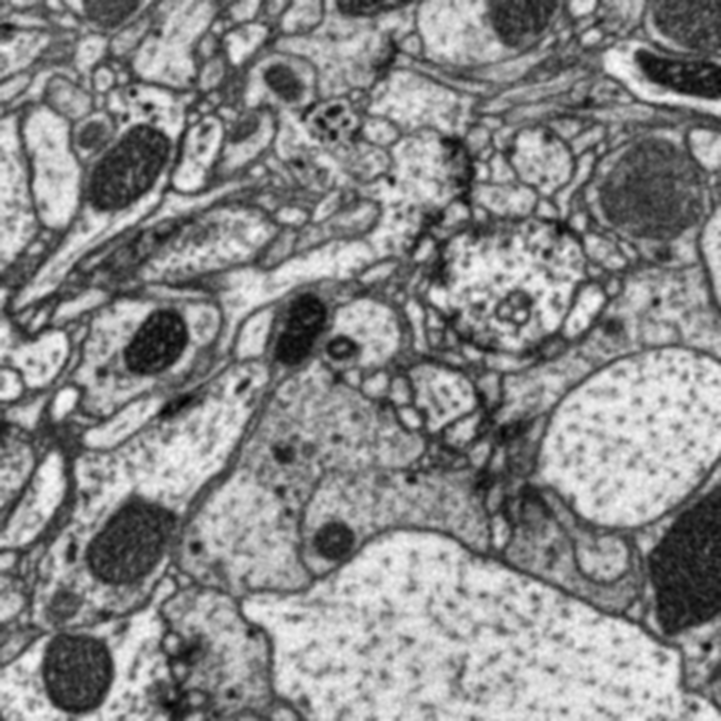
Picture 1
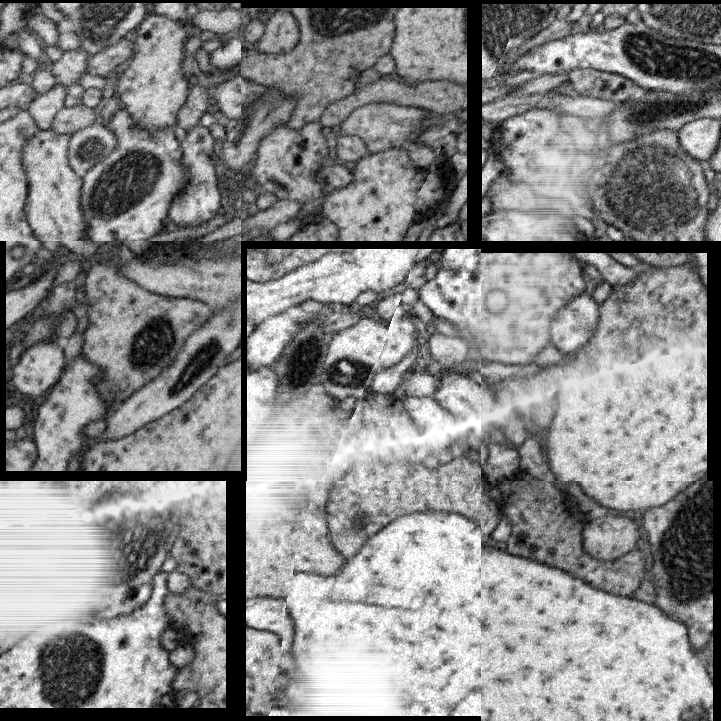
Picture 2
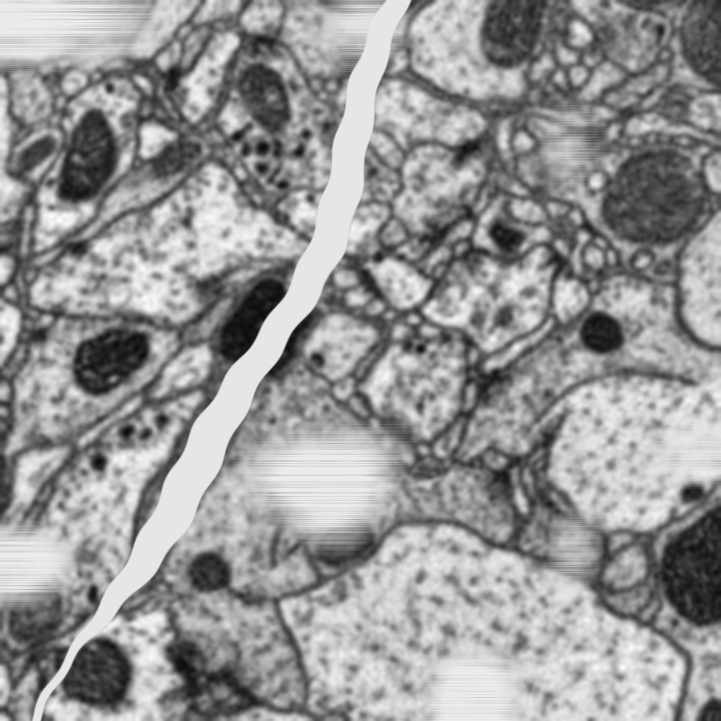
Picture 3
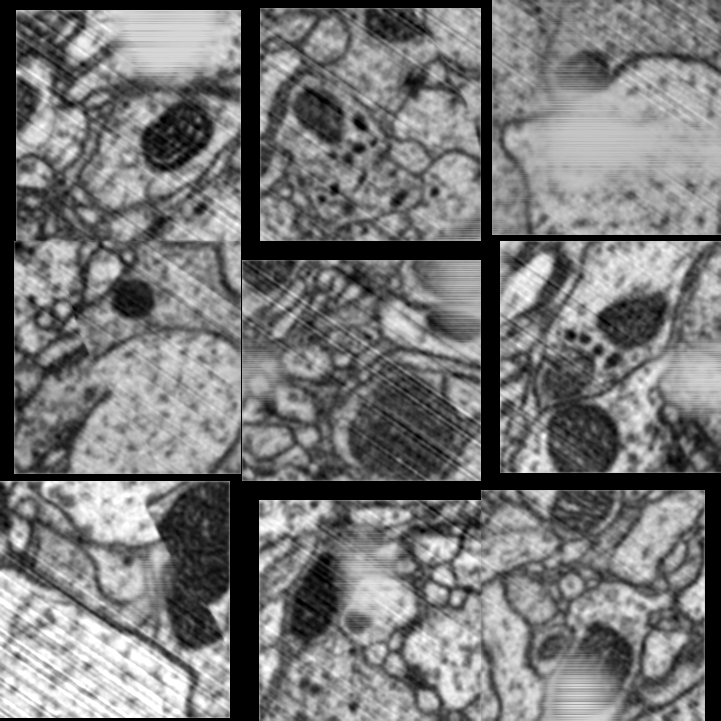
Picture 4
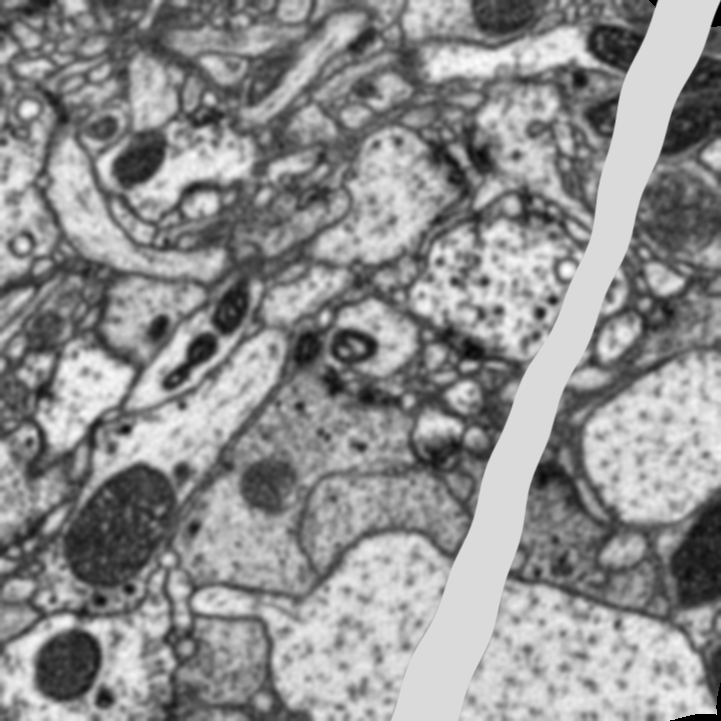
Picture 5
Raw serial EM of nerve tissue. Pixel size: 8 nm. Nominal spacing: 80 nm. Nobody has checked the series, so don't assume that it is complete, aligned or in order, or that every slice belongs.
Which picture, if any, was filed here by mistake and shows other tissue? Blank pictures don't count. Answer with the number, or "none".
none

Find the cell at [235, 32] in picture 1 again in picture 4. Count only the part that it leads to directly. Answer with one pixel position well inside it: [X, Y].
[698, 602]

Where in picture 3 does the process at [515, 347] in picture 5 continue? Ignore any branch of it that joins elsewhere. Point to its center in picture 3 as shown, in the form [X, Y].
[514, 297]

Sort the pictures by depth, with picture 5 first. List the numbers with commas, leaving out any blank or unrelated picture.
5, 2, 1, 4, 3

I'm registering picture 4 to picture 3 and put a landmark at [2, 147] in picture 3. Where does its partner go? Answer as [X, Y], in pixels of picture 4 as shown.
[501, 652]

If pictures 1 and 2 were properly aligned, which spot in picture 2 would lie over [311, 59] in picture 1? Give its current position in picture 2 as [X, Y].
[284, 81]

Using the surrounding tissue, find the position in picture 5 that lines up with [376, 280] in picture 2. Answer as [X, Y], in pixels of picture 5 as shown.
[372, 253]

